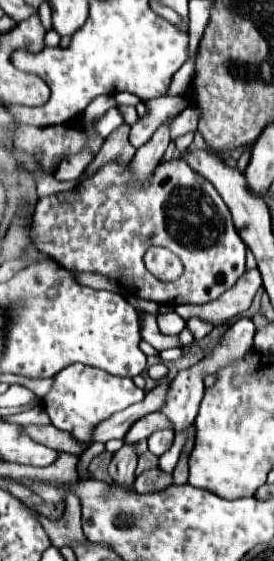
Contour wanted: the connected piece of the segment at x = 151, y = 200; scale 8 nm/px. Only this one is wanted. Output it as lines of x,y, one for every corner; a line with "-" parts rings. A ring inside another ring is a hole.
172,159
168,163
158,165
154,177
148,181
146,189
130,193
128,191
130,169
128,165
106,165
94,177
78,183
74,189
44,197
36,205
32,237
40,253
54,257
64,269
70,271
86,271
98,273
108,279
114,279
124,291
134,297
148,299
160,305
180,305
194,303
202,305
218,299
224,291
228,291
238,277
246,271
246,245
236,233
232,225
232,217
222,197
214,189
210,181
198,175
186,161
-
150,247
166,247
170,249
184,265
184,273
176,281
160,281
148,273
144,265
144,255

